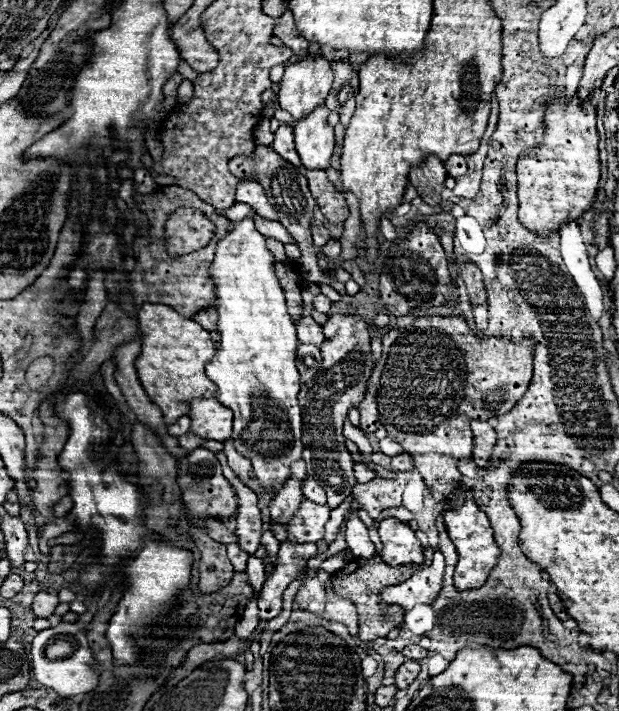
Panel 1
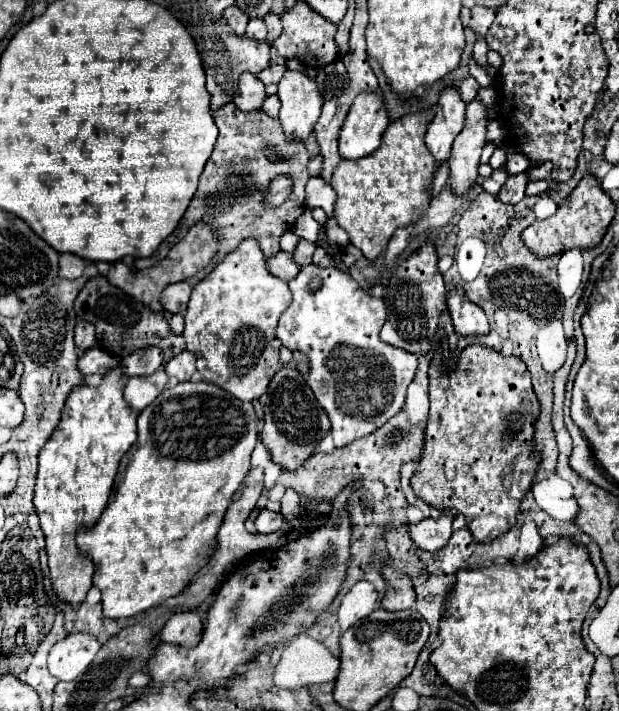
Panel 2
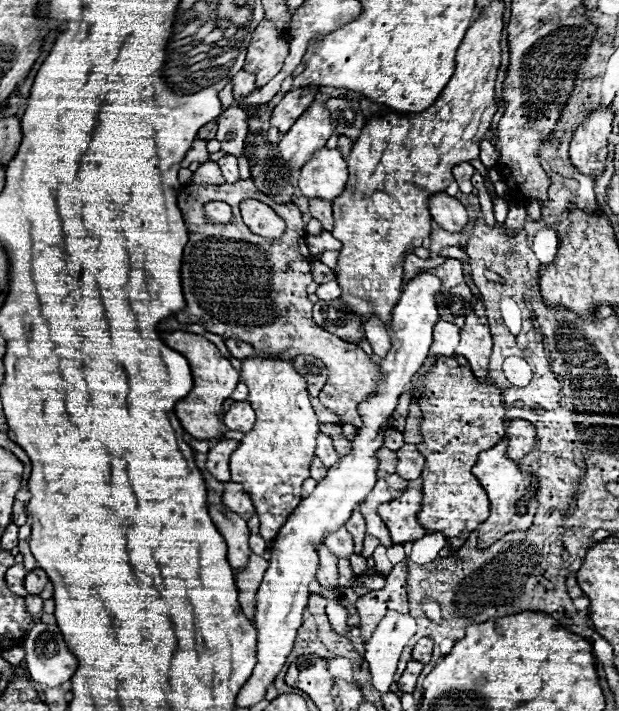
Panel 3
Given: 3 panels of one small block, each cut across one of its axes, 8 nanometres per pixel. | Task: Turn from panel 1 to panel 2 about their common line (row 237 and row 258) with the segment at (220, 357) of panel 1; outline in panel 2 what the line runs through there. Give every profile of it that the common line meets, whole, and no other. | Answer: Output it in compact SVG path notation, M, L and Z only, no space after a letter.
M246 238L194 286L188 302L182 336L186 350L198 356L196 370L200 378L244 402L260 398L280 368L282 344L276 336L276 324L290 302L288 284L266 270L260 246L256 240Z

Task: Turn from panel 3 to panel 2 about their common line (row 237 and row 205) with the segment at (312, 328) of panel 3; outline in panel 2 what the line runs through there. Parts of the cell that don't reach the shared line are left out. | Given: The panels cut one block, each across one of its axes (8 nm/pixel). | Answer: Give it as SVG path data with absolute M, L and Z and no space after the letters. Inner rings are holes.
M228 102L224 108L220 108L214 114L214 122L220 128L220 134L218 134L214 152L212 152L210 160L206 162L206 168L200 176L198 190L194 194L186 214L182 216L178 228L172 232L172 236L162 242L156 256L136 260L138 268L148 268L148 266L158 264L168 254L170 246L176 240L180 240L188 232L188 228L194 226L198 220L208 220L212 226L220 228L220 250L216 254L216 262L220 262L224 256L228 256L246 238L254 238L260 244L264 256L272 256L280 250L278 240L280 240L282 232L292 230L296 218L306 210L304 186L306 186L310 174L306 168L308 152L306 152L302 140L294 142L294 140L284 138L278 118L268 116L262 110L242 112L232 102ZM266 150L274 150L278 160L270 160L266 156ZM278 174L292 176L294 190L280 208L264 208L260 204L262 190Z

